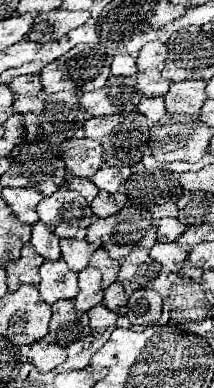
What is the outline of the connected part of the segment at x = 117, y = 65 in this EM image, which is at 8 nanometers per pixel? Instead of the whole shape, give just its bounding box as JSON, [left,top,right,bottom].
[111,53,137,77]

